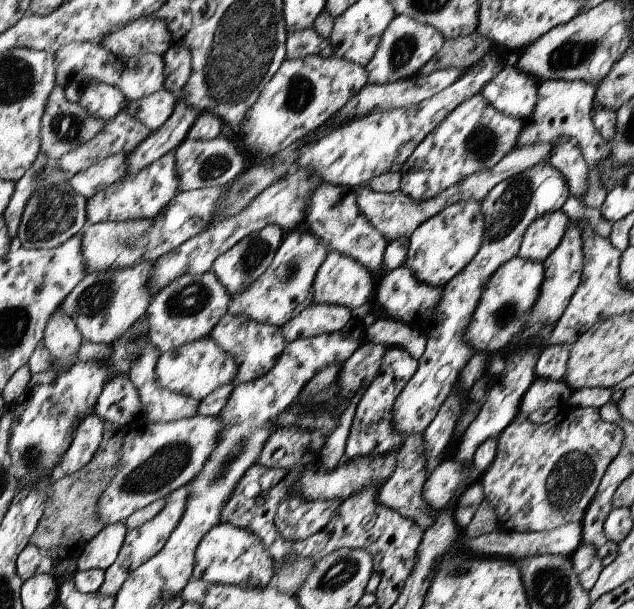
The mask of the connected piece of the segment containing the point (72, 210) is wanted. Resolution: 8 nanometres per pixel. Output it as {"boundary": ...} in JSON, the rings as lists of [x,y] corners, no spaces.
{"boundary":[[[56,163],[46,164],[38,176],[36,176],[36,190],[28,198],[28,204],[24,208],[18,236],[17,245],[28,250],[60,247],[68,239],[79,234],[88,223],[87,220],[87,197],[76,193],[70,185],[71,177],[62,172]]]}

